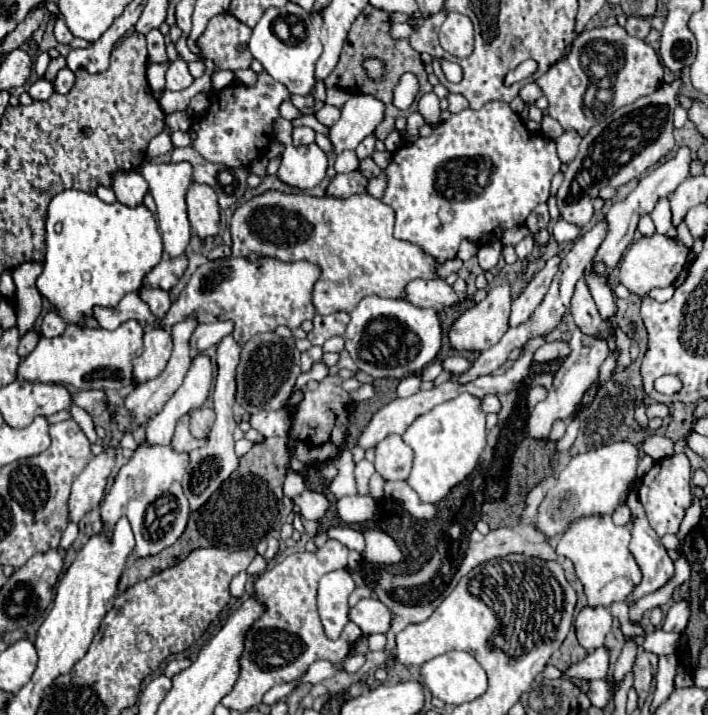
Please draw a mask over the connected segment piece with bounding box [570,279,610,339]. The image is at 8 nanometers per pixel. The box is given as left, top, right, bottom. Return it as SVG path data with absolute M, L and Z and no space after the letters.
M584 279L578 281L576 291L572 295L572 305L570 305L572 317L576 321L576 325L586 333L586 335L602 335L602 337L610 337L610 327L602 321L602 317L598 315L598 309L594 305L594 299L588 291L588 285Z

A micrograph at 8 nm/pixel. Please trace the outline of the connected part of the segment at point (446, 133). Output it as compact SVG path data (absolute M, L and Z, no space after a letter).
M490 101L486 103L480 111L474 111L474 109L464 109L460 113L454 113L448 121L440 123L434 127L434 133L430 137L418 137L416 141L412 143L406 143L402 147L398 147L394 153L392 153L392 159L390 159L390 165L384 169L386 173L386 189L384 189L384 195L382 195L382 203L390 205L396 213L396 227L394 227L394 237L396 239L404 239L404 241L410 241L410 243L416 243L424 253L428 253L430 257L434 257L434 261L440 265L448 259L454 259L456 253L458 253L458 247L464 239L472 241L474 245L484 245L484 243L490 243L490 241L498 241L502 237L502 233L506 229L512 229L512 227L518 227L518 225L524 225L526 217L530 215L530 211L538 205L538 203L544 203L550 195L550 181L552 177L560 171L560 159L556 155L556 143L544 135L536 135L532 131L526 129L526 125L522 123L522 119L508 107L508 103L504 101Z

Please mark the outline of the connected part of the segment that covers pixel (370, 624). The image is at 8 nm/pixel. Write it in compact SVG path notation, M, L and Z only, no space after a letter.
M370 597L358 601L358 605L350 609L348 619L354 625L358 625L364 635L372 635L372 633L386 633L390 629L392 613L384 603Z

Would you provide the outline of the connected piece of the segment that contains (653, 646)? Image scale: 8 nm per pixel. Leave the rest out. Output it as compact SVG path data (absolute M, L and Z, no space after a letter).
M656 629L654 633L646 635L644 639L644 649L658 653L658 655L670 655L676 653L678 645L680 645L680 635L678 633L666 633L662 629Z

